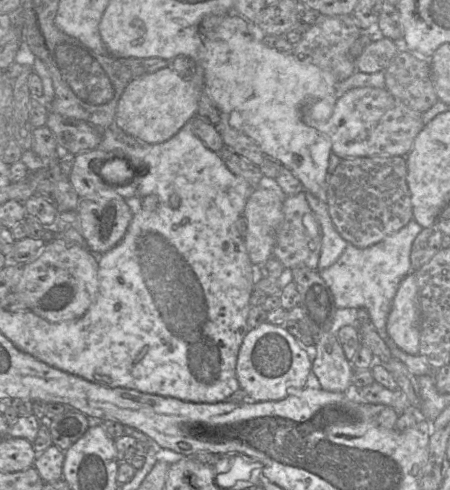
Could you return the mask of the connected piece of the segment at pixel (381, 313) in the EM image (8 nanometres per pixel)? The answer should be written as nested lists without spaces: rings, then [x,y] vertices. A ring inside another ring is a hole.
[[[412,219],[406,226],[366,248],[347,244],[339,258],[319,272],[334,297],[337,309],[363,308],[382,339],[388,339],[386,321],[402,279],[411,271],[412,243],[423,228]]]

